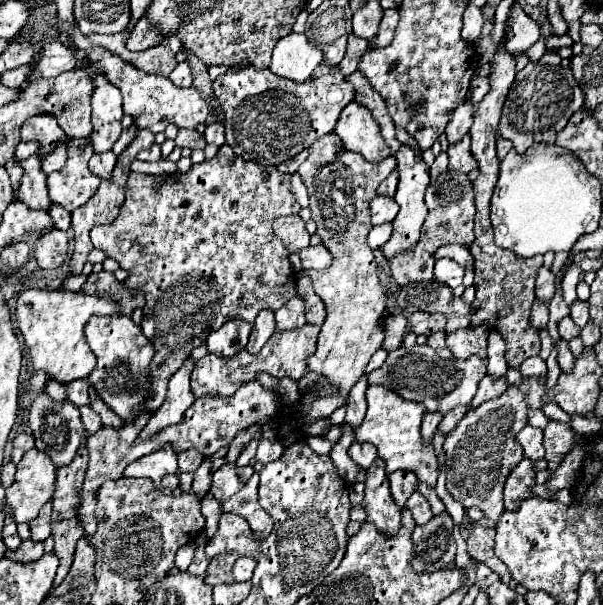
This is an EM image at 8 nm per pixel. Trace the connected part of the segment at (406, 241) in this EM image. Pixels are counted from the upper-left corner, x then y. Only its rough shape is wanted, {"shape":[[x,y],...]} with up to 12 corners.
{"shape":[[411,146],[395,152],[401,206],[391,240],[381,248],[393,258],[413,248],[427,216],[423,194],[429,166]]}

